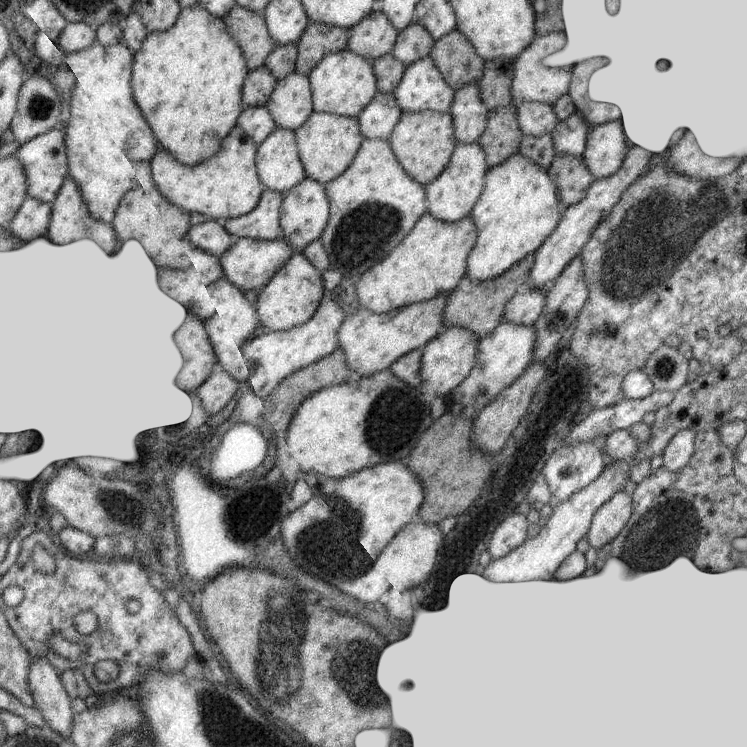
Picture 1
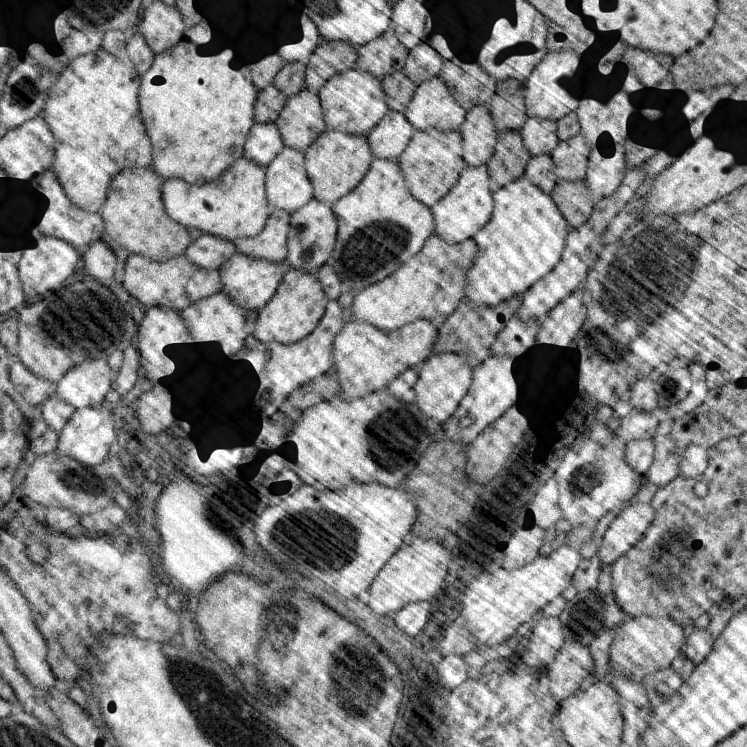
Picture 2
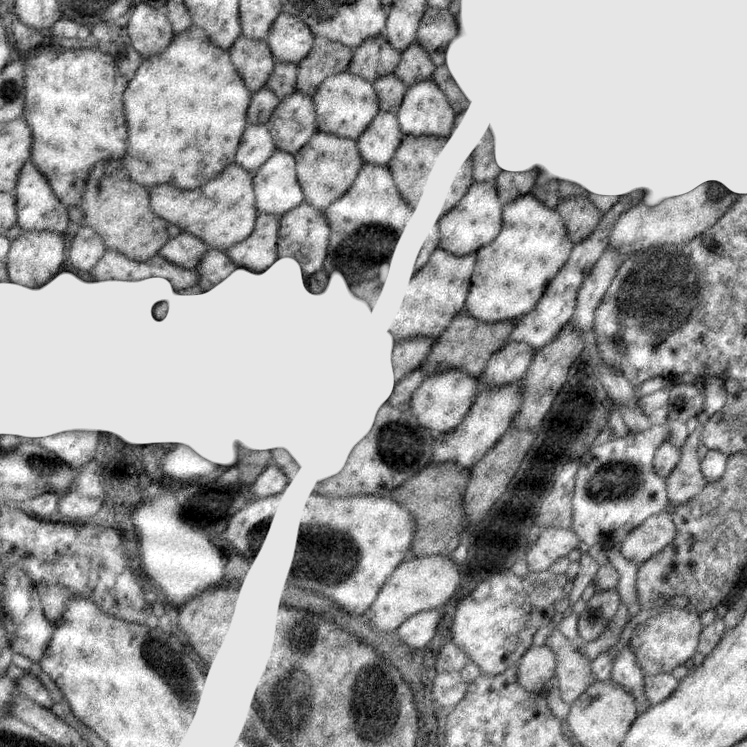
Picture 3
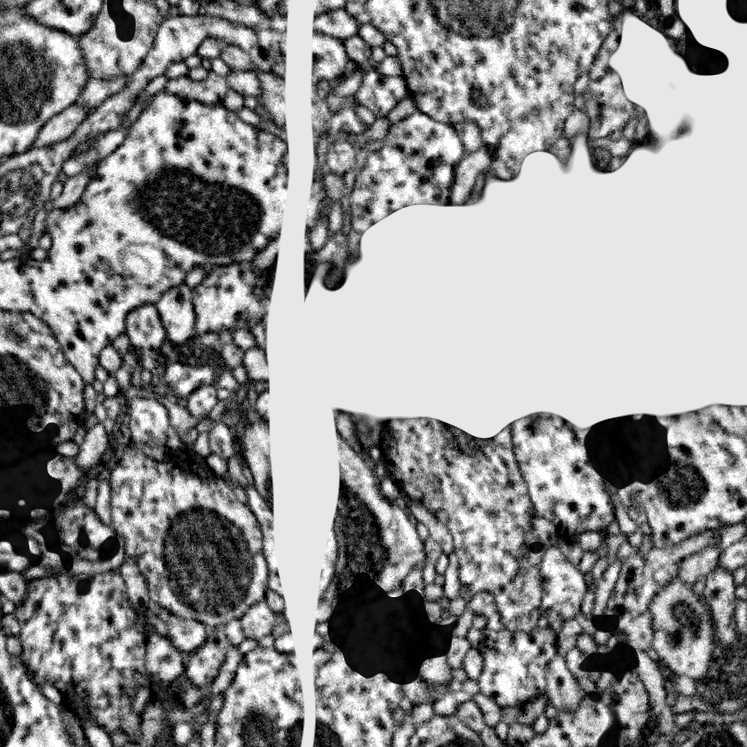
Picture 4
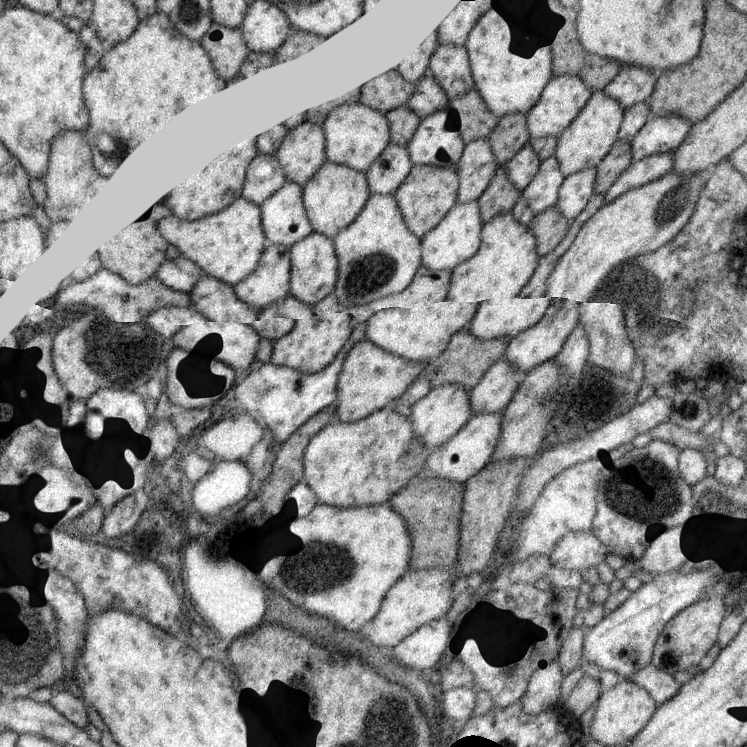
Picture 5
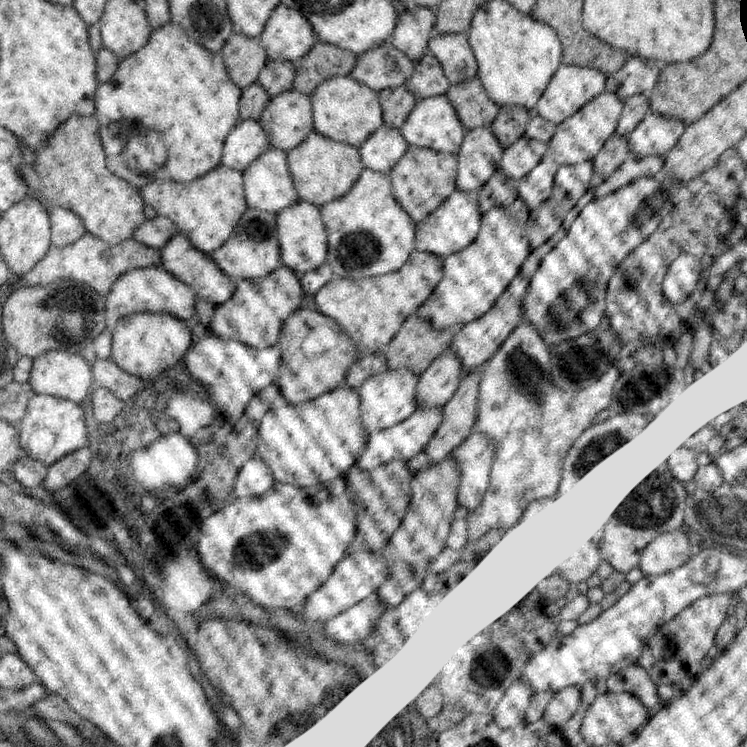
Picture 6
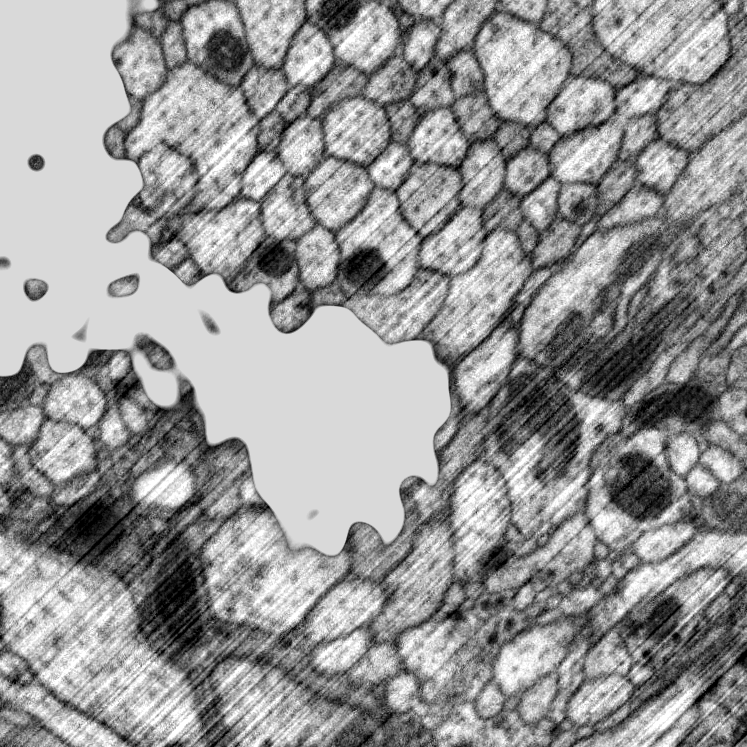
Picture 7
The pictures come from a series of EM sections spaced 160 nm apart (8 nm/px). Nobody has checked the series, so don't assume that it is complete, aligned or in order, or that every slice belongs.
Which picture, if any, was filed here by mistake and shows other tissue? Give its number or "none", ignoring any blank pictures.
4

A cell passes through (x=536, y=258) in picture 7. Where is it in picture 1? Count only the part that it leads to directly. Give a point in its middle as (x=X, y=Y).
(x=573, y=179)

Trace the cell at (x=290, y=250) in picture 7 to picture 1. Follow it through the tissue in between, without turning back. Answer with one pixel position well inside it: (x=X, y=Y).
(x=262, y=223)

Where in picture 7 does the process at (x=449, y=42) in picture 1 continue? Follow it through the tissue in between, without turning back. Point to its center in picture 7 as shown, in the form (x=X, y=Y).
(x=473, y=112)

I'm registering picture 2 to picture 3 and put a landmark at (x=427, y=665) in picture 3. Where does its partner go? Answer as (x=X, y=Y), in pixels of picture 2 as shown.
(x=412, y=658)

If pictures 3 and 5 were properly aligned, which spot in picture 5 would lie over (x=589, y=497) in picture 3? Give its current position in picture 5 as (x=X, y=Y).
(x=601, y=501)

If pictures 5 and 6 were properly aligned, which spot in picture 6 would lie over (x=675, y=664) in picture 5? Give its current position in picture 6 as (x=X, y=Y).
(x=667, y=676)

